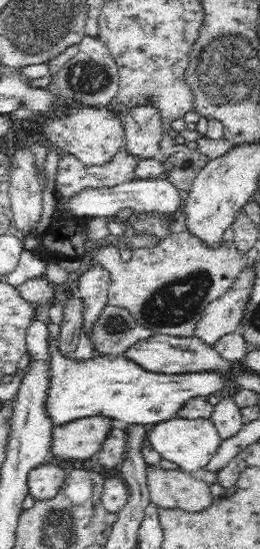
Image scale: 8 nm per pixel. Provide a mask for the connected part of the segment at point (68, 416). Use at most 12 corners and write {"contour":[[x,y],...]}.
{"contour":[[125,355],[50,356],[54,426],[170,420],[214,372],[154,373]]}

